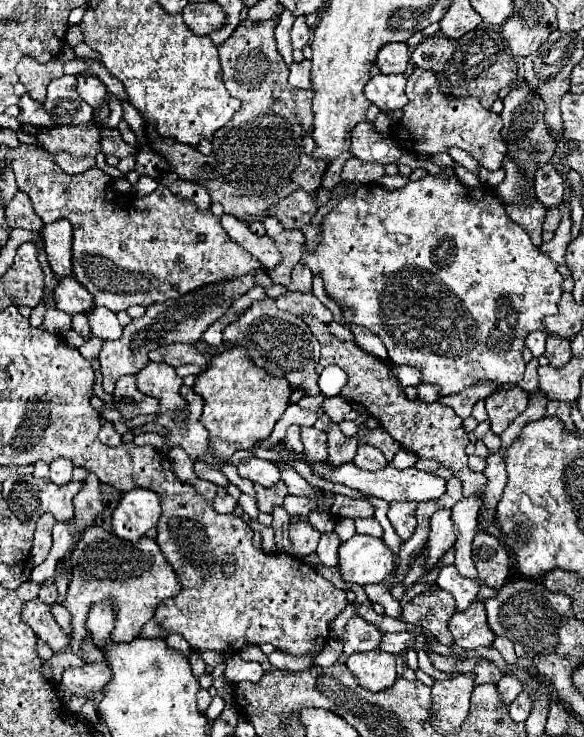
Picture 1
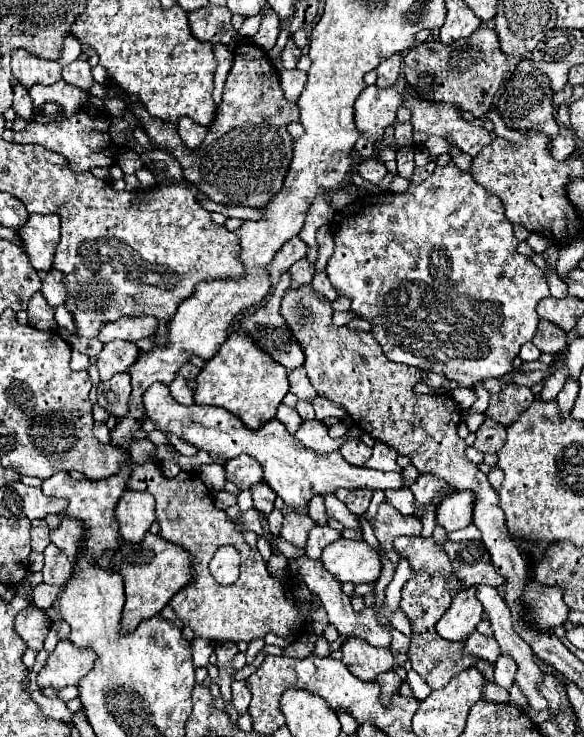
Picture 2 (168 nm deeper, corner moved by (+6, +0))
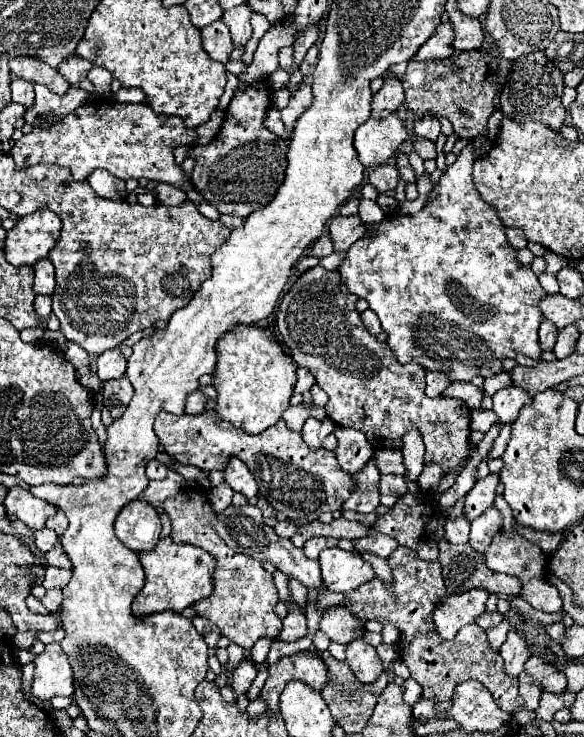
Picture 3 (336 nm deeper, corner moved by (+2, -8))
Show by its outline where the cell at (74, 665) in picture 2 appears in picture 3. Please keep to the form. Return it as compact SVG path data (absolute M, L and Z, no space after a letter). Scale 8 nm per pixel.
M48 644L42 654L36 656L36 670L32 682L32 694L40 700L52 700L54 696L74 694L72 666L60 648L60 644Z

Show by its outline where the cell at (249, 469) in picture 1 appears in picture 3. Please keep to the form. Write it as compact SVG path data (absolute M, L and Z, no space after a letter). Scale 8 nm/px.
M232 458L228 468L224 470L224 476L226 476L226 484L230 484L234 492L244 494L246 498L258 496L258 484L242 460Z

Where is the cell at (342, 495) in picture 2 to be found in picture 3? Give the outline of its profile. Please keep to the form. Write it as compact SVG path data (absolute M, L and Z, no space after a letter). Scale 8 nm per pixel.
M370 460L358 474L356 478L356 488L352 490L350 498L344 502L342 510L354 510L360 514L370 514L380 506L380 492L378 492L378 480L380 472L376 468L376 462Z

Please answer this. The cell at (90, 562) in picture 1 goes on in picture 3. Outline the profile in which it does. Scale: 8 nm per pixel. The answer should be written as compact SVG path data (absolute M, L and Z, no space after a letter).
M162 538L156 544L154 552L140 554L140 564L146 574L146 584L132 602L132 614L138 620L156 612L166 612L166 610L182 612L194 602L206 598L214 588L212 574L214 574L216 560L208 552L192 544L176 544L170 538Z

